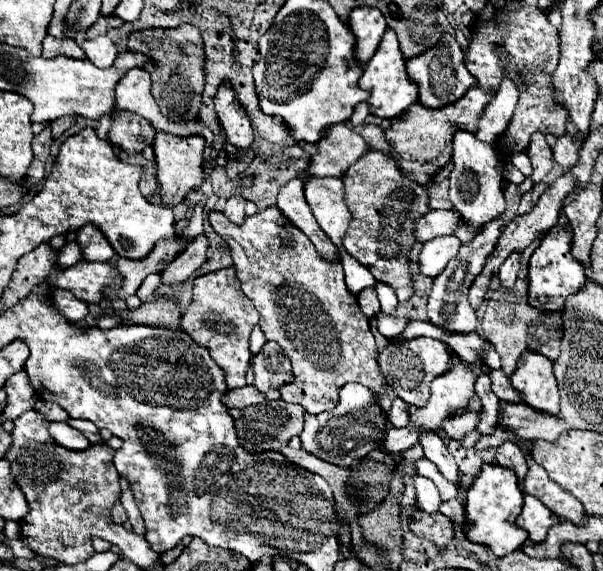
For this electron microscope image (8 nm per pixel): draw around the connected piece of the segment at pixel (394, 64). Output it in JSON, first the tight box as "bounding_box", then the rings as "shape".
{"bounding_box":[359,30,417,120],"shape":[[[387,30],[383,34],[383,40],[381,40],[375,56],[365,64],[359,86],[371,94],[367,100],[371,114],[385,118],[385,120],[401,118],[407,112],[407,108],[417,102],[417,86],[409,80],[409,76],[405,72],[405,60],[401,56],[401,50],[397,48],[397,36],[391,30]]]}

